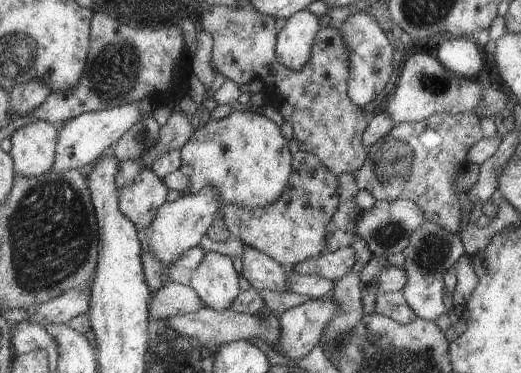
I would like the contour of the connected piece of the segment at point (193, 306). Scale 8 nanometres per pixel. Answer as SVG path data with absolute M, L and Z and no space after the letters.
M169 282L151 297L150 315L156 327L163 319L196 312L205 307L190 285Z

